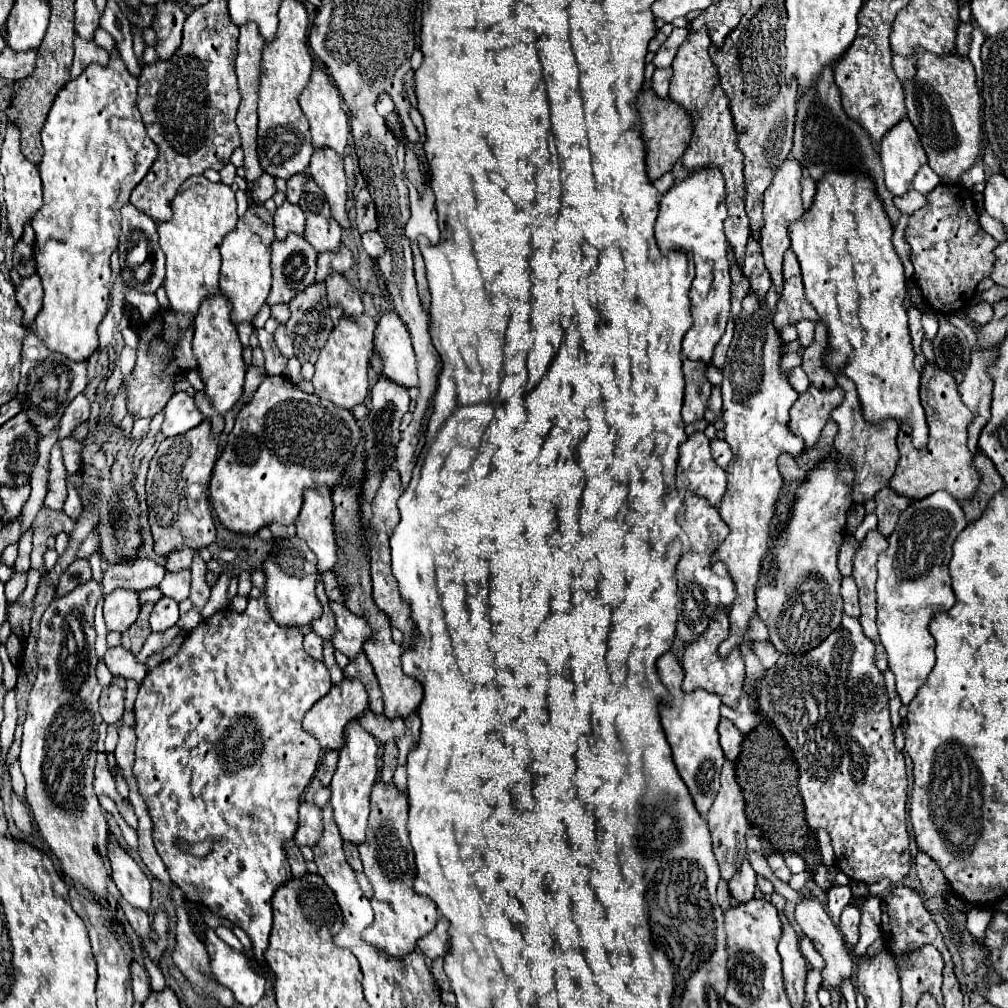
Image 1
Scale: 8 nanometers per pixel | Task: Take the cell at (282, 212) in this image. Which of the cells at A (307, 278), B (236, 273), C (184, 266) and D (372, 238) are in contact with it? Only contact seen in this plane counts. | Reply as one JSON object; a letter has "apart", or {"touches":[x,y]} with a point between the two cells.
{"A":{"touches":[289,235]},"B":{"touches":[273,226]},"C":"apart","D":"apart"}

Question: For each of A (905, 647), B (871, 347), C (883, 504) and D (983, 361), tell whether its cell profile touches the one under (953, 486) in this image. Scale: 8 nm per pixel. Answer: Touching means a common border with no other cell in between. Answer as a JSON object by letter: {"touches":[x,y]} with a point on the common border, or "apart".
{"A":{"touches":[937,491]},"B":{"touches":[925,418]},"C":{"touches":[898,492]},"D":{"touches":[970,420]}}

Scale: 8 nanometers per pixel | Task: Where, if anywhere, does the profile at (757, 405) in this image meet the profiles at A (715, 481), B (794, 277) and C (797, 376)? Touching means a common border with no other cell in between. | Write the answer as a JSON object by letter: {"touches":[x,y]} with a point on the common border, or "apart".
{"A":{"touches":[726,488]},"B":{"touches":[774,324]},"C":{"touches":[792,384]}}

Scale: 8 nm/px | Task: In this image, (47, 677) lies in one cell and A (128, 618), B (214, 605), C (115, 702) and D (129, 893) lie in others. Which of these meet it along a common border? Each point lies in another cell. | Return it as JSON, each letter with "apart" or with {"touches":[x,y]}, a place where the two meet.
{"A":{"touches":[122,589]},"B":"apart","C":{"touches":[98,705]},"D":{"touches":[106,853]}}

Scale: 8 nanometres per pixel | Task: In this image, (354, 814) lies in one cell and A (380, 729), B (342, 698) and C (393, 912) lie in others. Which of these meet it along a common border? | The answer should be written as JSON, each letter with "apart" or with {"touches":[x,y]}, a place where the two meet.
{"A":{"touches":[366,730]},"B":{"touches":[345,733]},"C":{"touches":[369,811]}}

